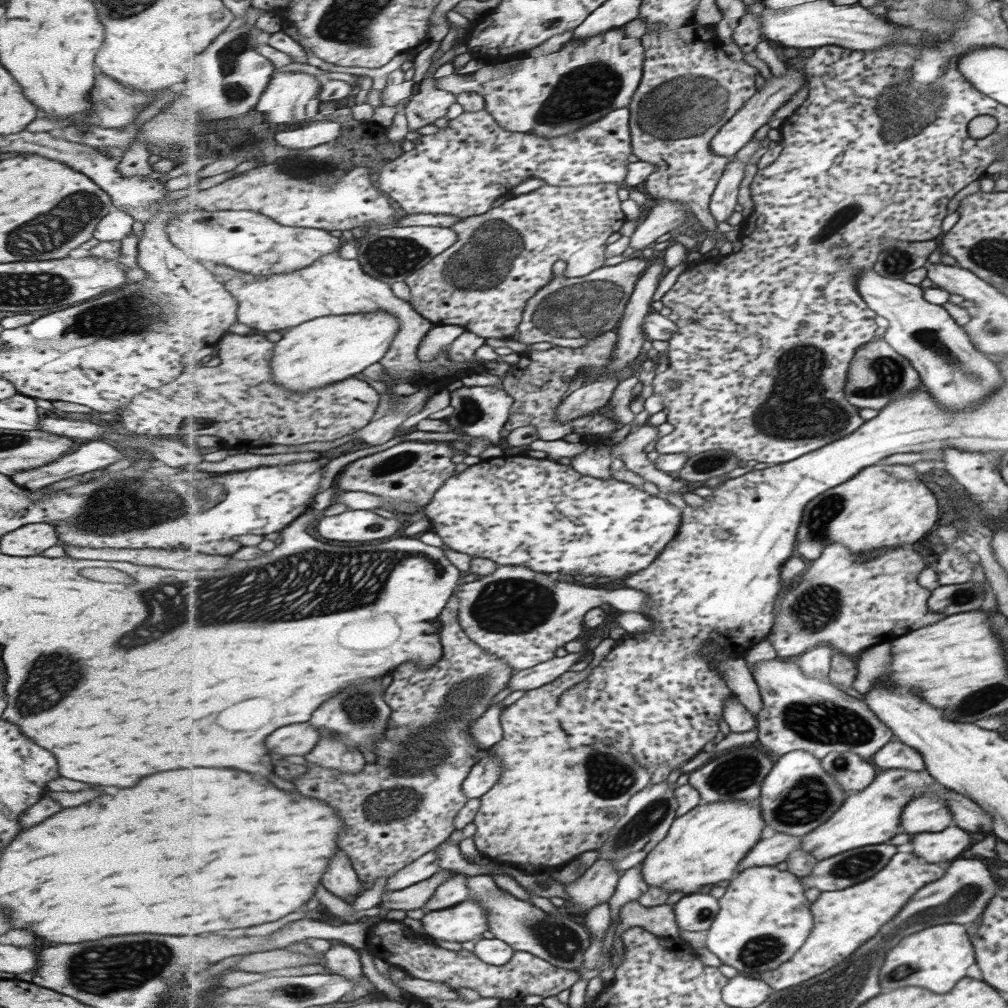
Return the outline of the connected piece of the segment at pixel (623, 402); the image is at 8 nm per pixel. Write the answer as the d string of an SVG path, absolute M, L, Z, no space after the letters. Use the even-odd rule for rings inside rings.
M629 376L620 379L619 386L615 388L609 404L606 406L612 413L612 419L627 424L631 422L629 433L639 430L644 424L634 424L634 414L629 410L629 402L632 400L639 382L637 376Z

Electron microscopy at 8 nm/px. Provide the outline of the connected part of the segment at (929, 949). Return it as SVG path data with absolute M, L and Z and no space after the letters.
M953 923L939 924L904 936L886 952L879 976L880 982L883 982L883 992L901 986L921 986L931 992L945 994L947 990L953 988L957 980L965 976L965 970L971 964L973 964L973 947L969 944L965 928Z

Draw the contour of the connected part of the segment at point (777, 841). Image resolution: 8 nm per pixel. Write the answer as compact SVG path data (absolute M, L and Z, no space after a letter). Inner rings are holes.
M776 832L771 838L761 840L738 866L738 873L756 866L775 866L789 858L791 852L802 850L803 840L801 836L791 836Z

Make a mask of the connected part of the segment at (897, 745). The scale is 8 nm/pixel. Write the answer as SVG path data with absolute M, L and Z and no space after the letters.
M887 742L883 748L879 748L871 757L871 764L877 770L881 768L905 768L905 770L924 770L921 756L901 744L901 742Z

